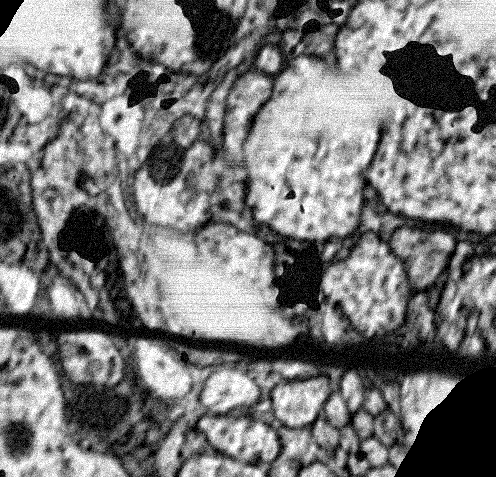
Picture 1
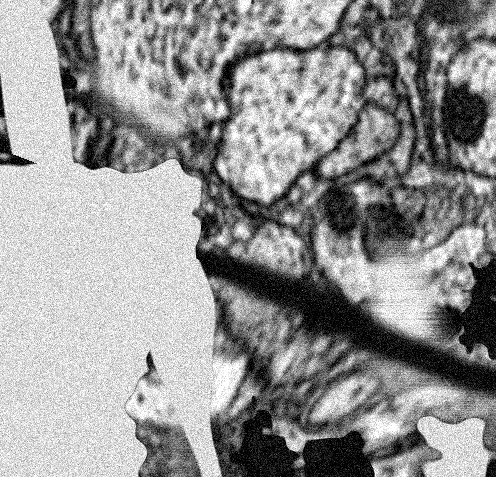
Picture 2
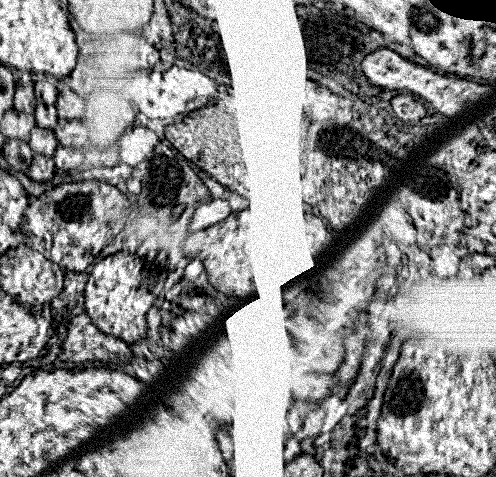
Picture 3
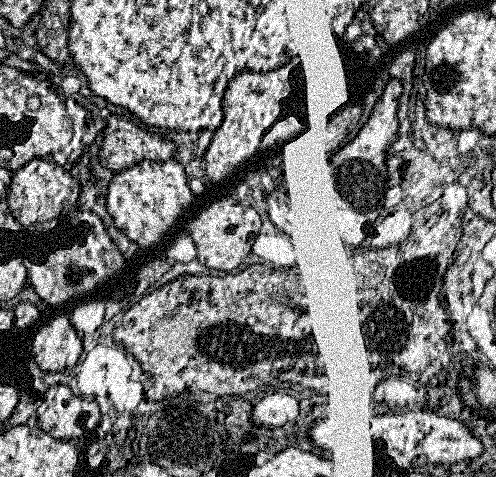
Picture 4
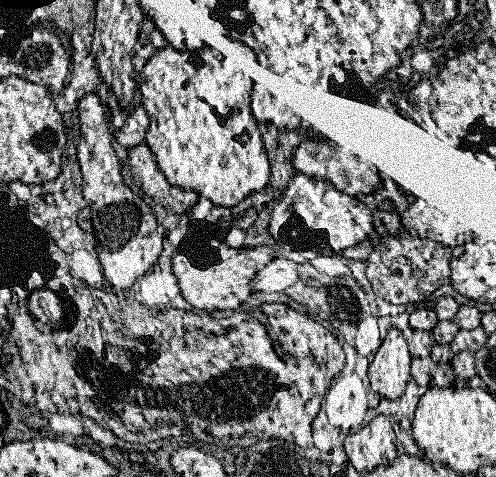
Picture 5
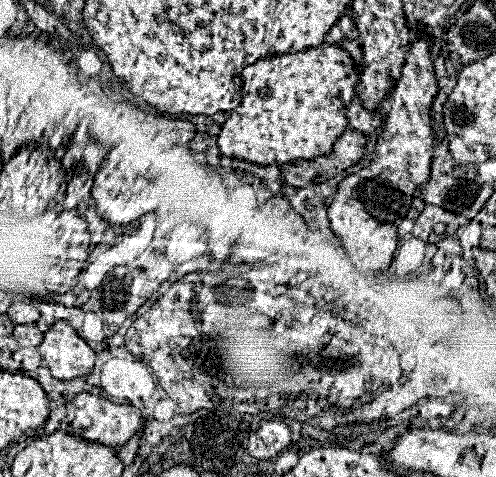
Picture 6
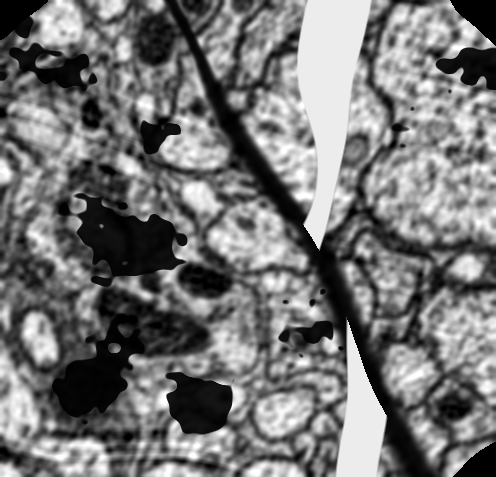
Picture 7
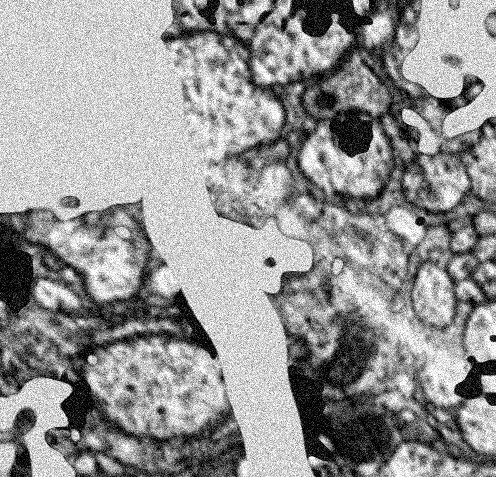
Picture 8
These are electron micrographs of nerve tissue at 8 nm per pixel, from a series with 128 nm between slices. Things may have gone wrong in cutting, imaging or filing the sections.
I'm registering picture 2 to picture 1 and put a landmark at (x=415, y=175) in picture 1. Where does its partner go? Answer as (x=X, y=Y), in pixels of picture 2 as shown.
(x=180, y=82)

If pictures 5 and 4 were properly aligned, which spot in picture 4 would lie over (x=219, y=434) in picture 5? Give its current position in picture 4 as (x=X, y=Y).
(x=245, y=383)

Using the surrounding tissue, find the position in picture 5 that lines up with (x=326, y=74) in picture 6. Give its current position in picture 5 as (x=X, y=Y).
(x=164, y=82)

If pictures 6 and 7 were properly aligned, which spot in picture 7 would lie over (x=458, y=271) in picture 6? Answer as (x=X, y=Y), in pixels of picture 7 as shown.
(x=109, y=76)

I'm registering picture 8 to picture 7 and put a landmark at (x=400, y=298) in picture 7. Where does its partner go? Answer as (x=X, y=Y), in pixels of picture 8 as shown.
(x=376, y=91)

